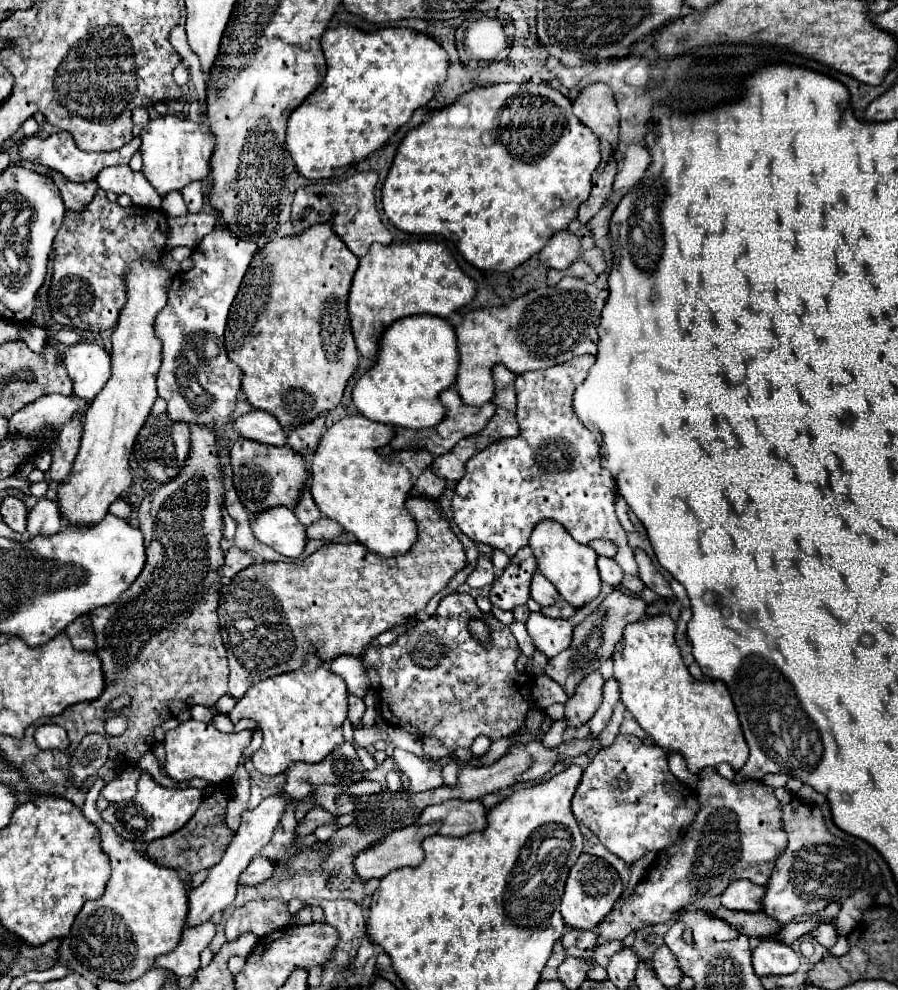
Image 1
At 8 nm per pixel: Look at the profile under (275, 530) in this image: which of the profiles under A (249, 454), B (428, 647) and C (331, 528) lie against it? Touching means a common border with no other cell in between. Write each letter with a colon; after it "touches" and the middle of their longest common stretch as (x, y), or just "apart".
A: touches (273, 507)
B: apart
C: touches (306, 533)

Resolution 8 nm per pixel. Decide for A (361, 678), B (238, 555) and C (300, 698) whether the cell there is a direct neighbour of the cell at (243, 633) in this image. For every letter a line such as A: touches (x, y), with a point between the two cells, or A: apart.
A: touches (345, 654)
B: touches (238, 572)
C: touches (287, 671)

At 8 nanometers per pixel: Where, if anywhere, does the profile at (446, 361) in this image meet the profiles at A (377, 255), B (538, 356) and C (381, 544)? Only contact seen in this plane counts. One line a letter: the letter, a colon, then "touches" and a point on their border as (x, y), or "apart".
A: touches (402, 318)
B: touches (459, 357)
C: touches (374, 420)

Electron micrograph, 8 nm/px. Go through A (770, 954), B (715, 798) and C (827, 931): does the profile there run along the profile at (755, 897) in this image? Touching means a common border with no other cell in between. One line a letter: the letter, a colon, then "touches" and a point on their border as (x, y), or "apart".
A: apart
B: touches (742, 879)
C: apart

